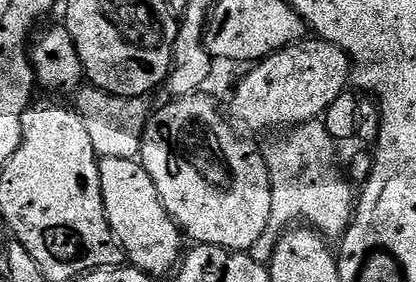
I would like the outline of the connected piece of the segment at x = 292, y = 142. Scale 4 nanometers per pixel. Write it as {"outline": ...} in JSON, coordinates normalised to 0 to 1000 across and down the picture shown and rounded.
{"outline":[[[769,429],[714,450],[695,479],[702,482],[678,496],[654,550],[642,553],[644,624],[654,645],[647,823],[680,823],[700,777],[721,777],[712,784],[728,784],[781,840],[825,837],[851,773],[851,663],[822,592],[808,582],[810,511]]]}

